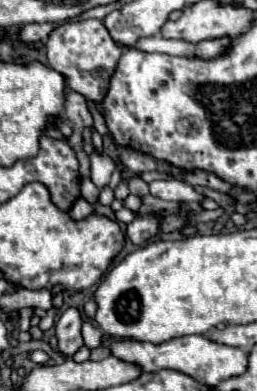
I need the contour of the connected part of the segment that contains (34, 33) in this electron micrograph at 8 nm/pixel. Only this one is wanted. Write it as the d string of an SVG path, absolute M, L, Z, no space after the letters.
M26 24L18 28L18 36L22 42L36 42L36 40L46 40L48 32L56 28L58 24Z

